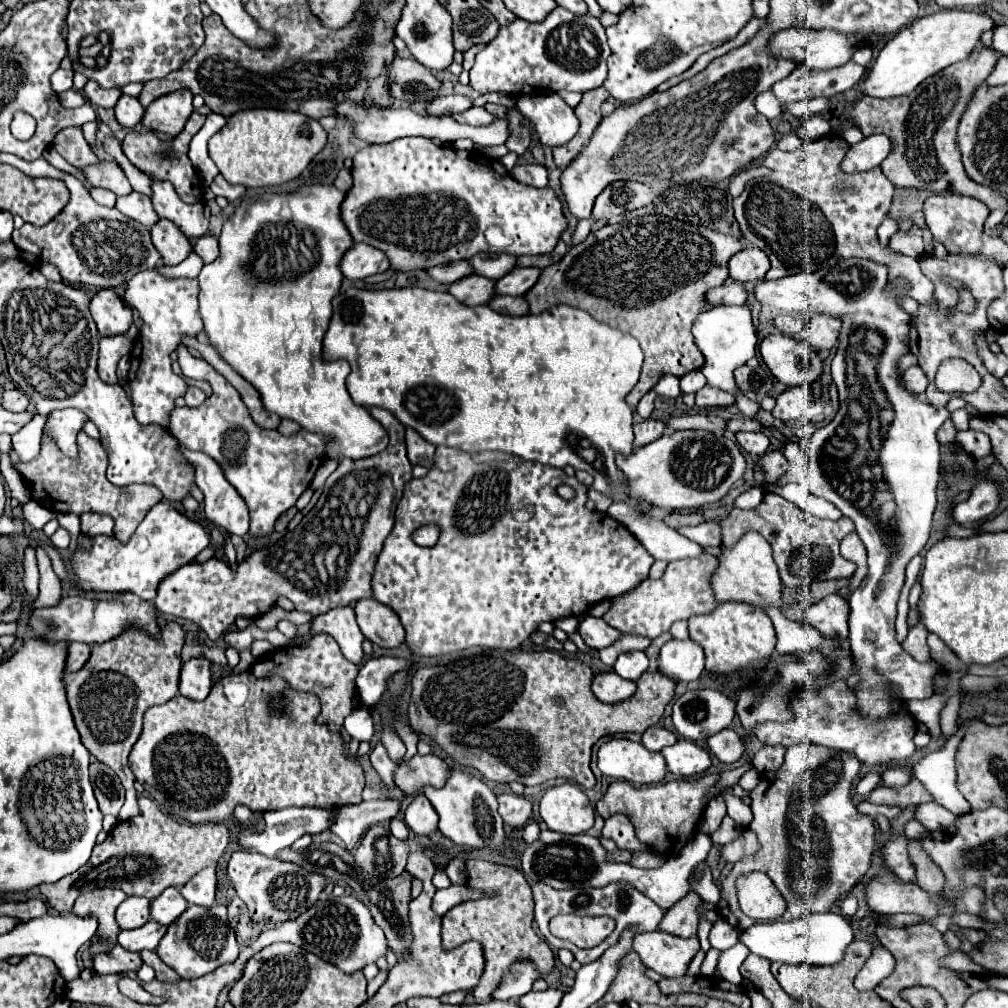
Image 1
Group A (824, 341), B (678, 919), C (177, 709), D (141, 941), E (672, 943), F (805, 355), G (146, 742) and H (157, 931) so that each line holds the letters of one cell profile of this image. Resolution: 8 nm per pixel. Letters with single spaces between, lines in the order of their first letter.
A
B
C G
D H
E
F

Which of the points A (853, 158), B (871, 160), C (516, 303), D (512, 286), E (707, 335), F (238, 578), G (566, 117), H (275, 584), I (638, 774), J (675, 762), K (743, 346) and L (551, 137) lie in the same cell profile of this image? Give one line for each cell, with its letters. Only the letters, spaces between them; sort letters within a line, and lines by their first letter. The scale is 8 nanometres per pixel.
A B
C
D
E K
F H
G L
I
J

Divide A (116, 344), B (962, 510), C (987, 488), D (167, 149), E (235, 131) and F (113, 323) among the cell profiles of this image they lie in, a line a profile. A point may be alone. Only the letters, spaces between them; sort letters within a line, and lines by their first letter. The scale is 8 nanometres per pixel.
A
B C
D
E
F

